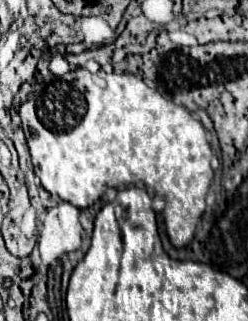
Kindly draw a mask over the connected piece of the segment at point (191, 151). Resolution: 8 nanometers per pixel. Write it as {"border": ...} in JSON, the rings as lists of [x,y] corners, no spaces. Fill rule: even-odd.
{"border":[[[75,68],[63,76],[47,74],[35,78],[33,90],[19,106],[19,114],[35,174],[49,194],[59,196],[77,208],[89,208],[107,188],[123,188],[143,182],[165,200],[163,218],[171,244],[175,248],[183,248],[193,240],[197,222],[205,212],[206,196],[213,180],[213,152],[205,140],[203,124],[189,110],[177,106],[173,100],[163,98],[139,76],[115,72],[107,74],[103,70],[93,74],[85,68]]]}

